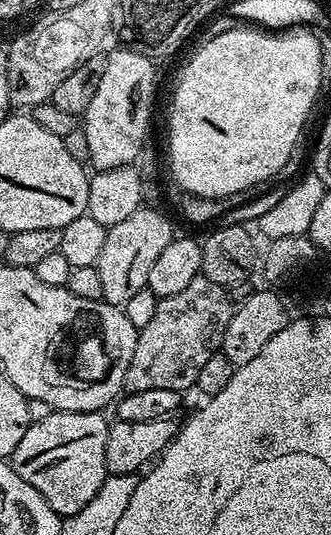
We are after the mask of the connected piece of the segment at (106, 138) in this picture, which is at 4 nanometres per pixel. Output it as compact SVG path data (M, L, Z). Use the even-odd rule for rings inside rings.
M118 50L105 59L103 71L97 81L97 93L93 93L93 101L89 101L89 109L81 116L81 128L88 146L88 160L95 171L132 166L145 150L143 142L146 141L147 130L151 127L151 106L155 103L156 64L136 51Z

